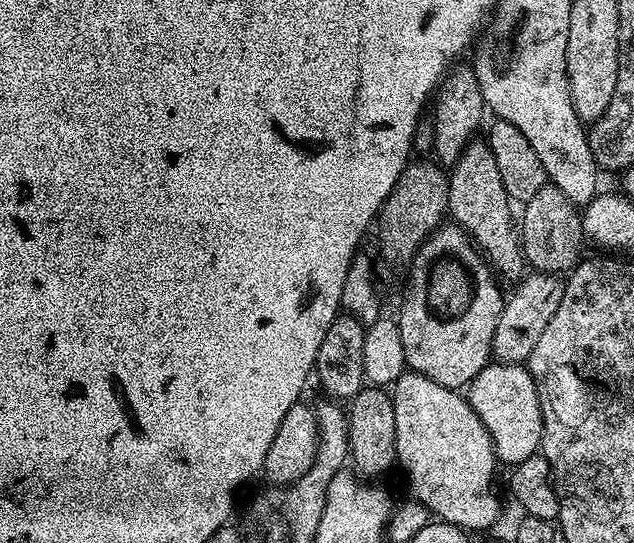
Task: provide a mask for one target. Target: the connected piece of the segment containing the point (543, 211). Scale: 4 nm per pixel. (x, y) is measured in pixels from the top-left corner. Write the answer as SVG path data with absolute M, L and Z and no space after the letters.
M548 183L540 187L540 191L532 195L532 199L525 201L521 209L520 236L527 266L540 273L569 274L583 256L584 236L579 206L571 203L568 195L560 191L560 187Z

